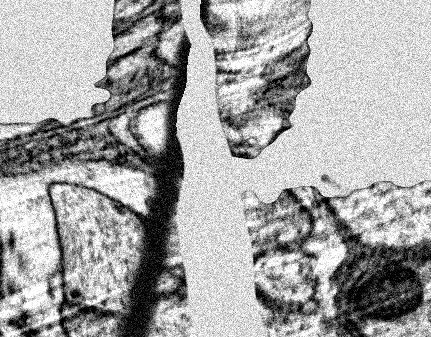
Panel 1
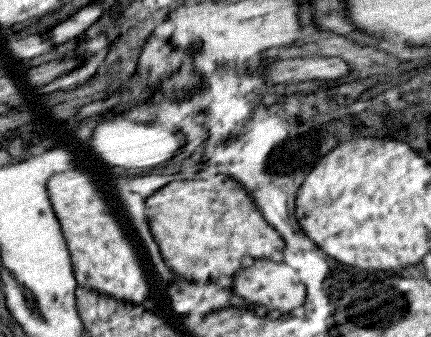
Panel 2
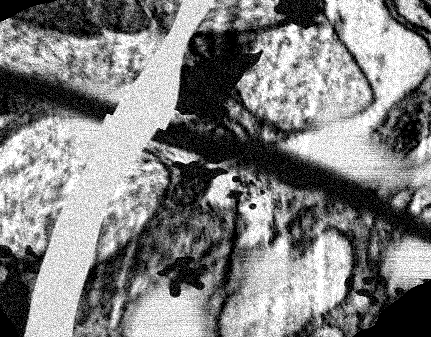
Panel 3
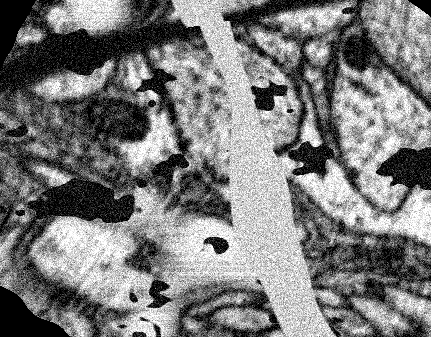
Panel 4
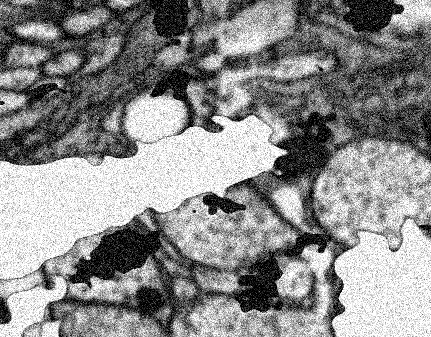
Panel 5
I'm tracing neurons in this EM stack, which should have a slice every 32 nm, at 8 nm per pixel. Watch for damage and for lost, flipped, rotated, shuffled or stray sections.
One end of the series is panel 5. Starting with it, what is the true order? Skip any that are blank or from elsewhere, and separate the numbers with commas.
5, 2, 4, 3, 1

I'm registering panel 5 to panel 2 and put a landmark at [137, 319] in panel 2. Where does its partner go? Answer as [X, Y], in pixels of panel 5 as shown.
[123, 317]

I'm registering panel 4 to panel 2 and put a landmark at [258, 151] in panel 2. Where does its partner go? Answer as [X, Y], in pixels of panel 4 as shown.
[151, 146]

